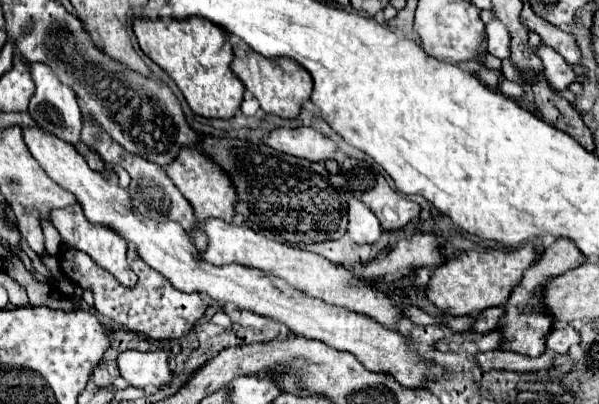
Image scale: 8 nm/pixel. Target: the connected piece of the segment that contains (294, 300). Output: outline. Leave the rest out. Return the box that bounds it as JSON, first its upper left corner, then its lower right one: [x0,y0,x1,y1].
[23,128,443,388]

